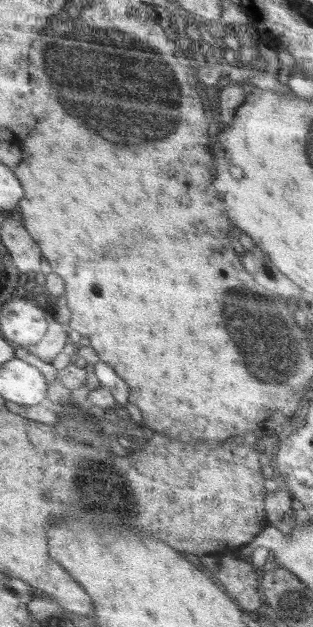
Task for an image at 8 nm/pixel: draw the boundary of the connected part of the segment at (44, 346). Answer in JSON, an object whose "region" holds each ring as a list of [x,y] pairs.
{"region":[[[51,313],[46,314],[45,320],[47,321],[46,333],[40,338],[40,341],[29,343],[24,348],[42,361],[51,363],[71,339],[71,333],[67,327],[54,320]]]}

